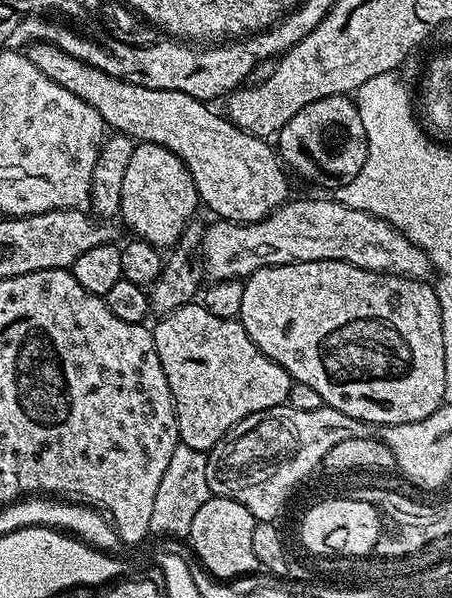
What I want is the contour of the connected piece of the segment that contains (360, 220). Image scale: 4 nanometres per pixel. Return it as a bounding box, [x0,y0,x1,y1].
[201,199,434,280]

